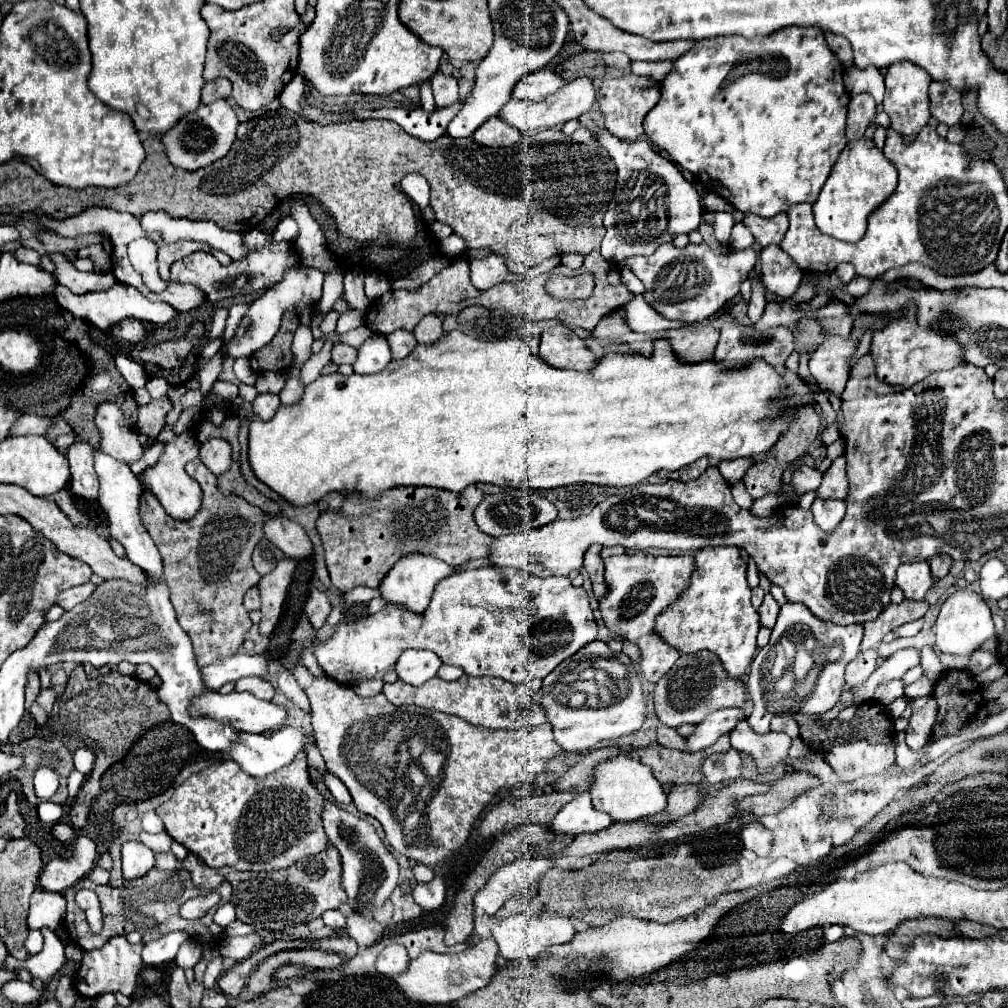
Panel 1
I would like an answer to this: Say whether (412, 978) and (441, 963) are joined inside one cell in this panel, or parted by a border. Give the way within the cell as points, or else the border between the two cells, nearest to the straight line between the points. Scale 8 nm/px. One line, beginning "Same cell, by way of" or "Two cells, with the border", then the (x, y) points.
Same cell, by way of (426, 970)

